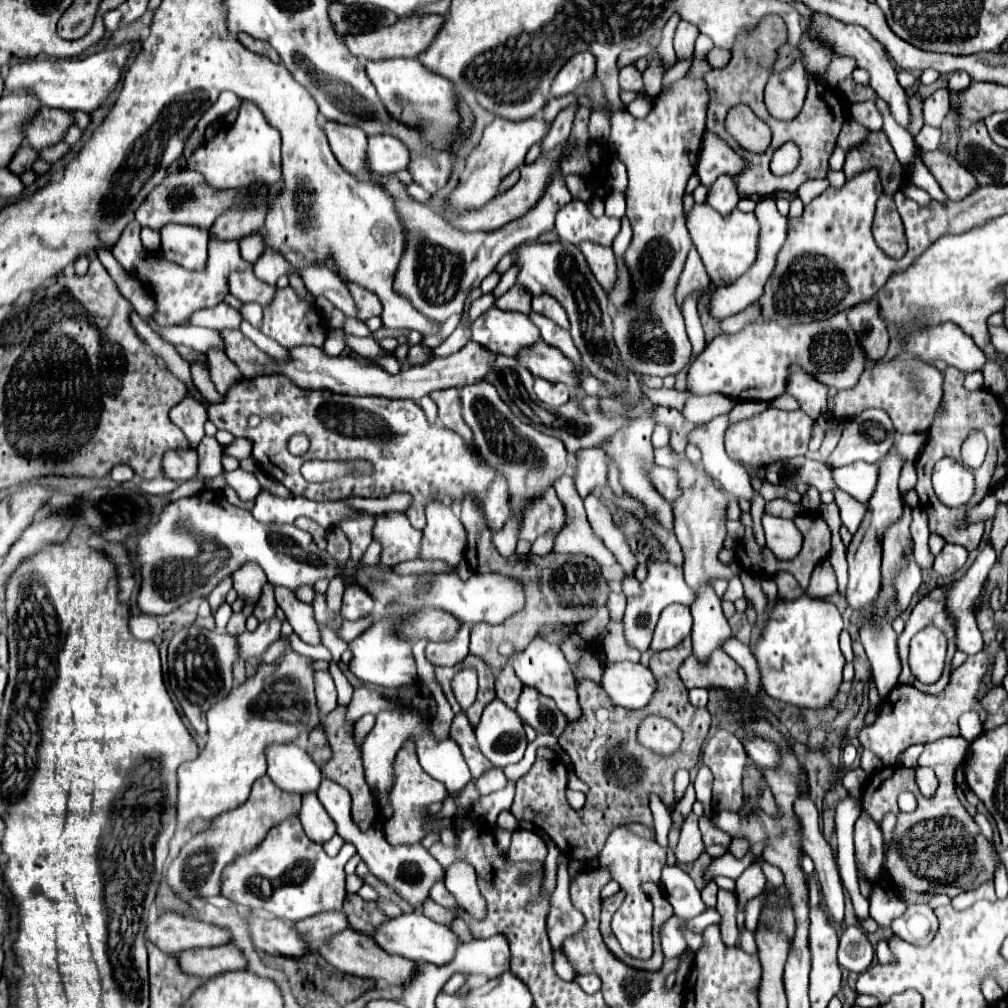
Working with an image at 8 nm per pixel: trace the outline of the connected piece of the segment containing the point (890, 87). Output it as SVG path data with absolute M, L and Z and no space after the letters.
M812 11L812 17L810 17L806 29L808 29L808 33L810 33L810 37L814 41L826 43L836 57L850 57L850 59L856 61L856 65L860 69L866 69L870 73L870 87L878 93L878 97L882 97L884 101L888 101L894 119L902 127L908 127L910 115L908 115L908 107L906 107L906 91L900 87L900 83L896 79L896 71L894 71L894 67L892 67L892 63L888 59L886 49L862 25L846 25L846 23L830 17L830 15L826 15L826 13Z

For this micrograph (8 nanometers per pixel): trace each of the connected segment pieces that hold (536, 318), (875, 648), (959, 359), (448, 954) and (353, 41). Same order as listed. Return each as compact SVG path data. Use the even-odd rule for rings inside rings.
M530 313L530 319L532 319L532 323L538 327L540 337L542 337L548 345L560 349L560 351L574 363L574 369L578 369L578 365L580 365L580 353L578 353L578 349L574 347L570 333L564 331L564 329L560 329L560 327L554 325L548 317L542 317L542 315L538 315L538 313Z
M884 621L884 623L878 623L876 627L874 625L866 625L866 629L860 629L860 639L862 639L866 655L870 659L870 665L872 665L872 676L875 685L880 697L884 699L896 686L898 673L901 673L901 664L898 663L897 635L894 633L890 621Z
M950 323L912 333L906 339L904 351L922 357L924 361L944 359L948 365L964 373L982 371L986 365L986 355L972 341L972 337Z
M404 913L400 917L392 917L390 921L384 921L382 925L376 927L372 939L378 943L380 949L384 949L390 955L400 955L410 961L426 961L434 965L448 963L458 947L458 939L450 929L436 925L422 913Z
M412 15L406 19L400 19L398 23L390 27L380 27L370 33L358 33L358 35L348 35L344 37L344 45L348 45L348 51L356 57L364 57L368 61L384 61L384 59L394 59L394 57L416 57L422 53L430 41L436 37L438 29L442 27L444 17L440 15Z

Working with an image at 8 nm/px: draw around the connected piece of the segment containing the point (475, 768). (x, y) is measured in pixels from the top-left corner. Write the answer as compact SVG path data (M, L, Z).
M464 713L456 715L450 727L450 737L458 743L458 747L462 749L462 755L472 771L472 777L480 777L486 769L490 769L490 761L486 761L486 757L482 757L476 737L474 737L474 729L470 727L470 721L464 717Z

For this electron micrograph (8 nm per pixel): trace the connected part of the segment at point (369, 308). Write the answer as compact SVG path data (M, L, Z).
M346 283L346 285L348 285L348 289L350 289L350 293L352 293L352 297L354 297L356 305L358 305L360 317L362 317L364 321L382 313L382 305L380 305L380 301L378 301L378 297L376 297L374 293L362 289L360 285L350 285L350 283Z

